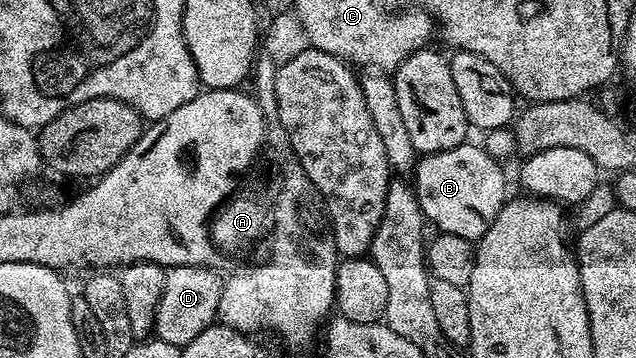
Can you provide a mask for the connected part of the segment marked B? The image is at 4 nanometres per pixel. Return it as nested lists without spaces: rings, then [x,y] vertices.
[[[463,143],[452,147],[448,151],[425,154],[417,162],[412,174],[412,184],[414,194],[418,197],[418,202],[422,208],[422,216],[427,222],[430,221],[435,226],[437,232],[448,235],[460,235],[460,239],[468,239],[475,243],[481,241],[488,231],[488,227],[496,219],[496,215],[508,200],[506,193],[506,177],[502,174],[502,169],[493,161],[491,154],[483,148],[481,144],[470,145]]]

